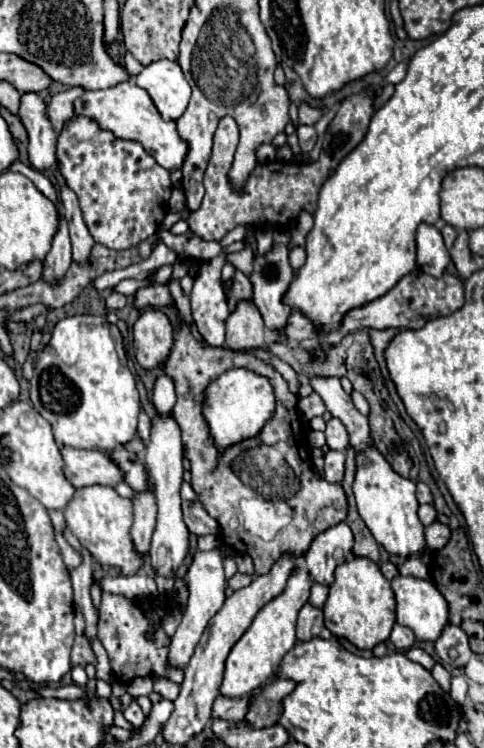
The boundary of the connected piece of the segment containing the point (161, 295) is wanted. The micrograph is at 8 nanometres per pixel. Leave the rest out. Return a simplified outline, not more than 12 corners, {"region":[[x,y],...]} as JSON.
{"region":[[146,286],[136,292],[136,308],[168,306],[168,286]]}

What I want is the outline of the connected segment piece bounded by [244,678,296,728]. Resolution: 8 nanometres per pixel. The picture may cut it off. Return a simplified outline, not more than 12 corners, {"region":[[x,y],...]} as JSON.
{"region":[[290,678],[262,686],[244,722],[268,728],[280,720],[284,698],[296,688]]}

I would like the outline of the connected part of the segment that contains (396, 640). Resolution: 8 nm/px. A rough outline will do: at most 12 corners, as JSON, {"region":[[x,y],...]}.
{"region":[[396,624],[390,640],[398,650],[414,646],[414,632]]}

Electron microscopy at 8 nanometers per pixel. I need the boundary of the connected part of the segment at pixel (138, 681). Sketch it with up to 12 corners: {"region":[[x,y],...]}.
{"region":[[150,678],[130,680],[126,692],[132,696],[150,694]]}

